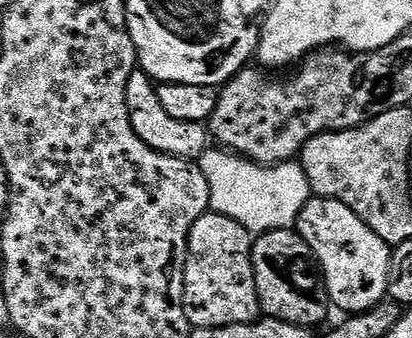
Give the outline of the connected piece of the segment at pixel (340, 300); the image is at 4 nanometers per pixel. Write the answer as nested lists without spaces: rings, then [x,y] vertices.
[[[311,198],[298,216],[297,231],[318,258],[333,307],[342,314],[375,308],[387,299],[390,286],[391,245],[385,244],[344,202]]]

